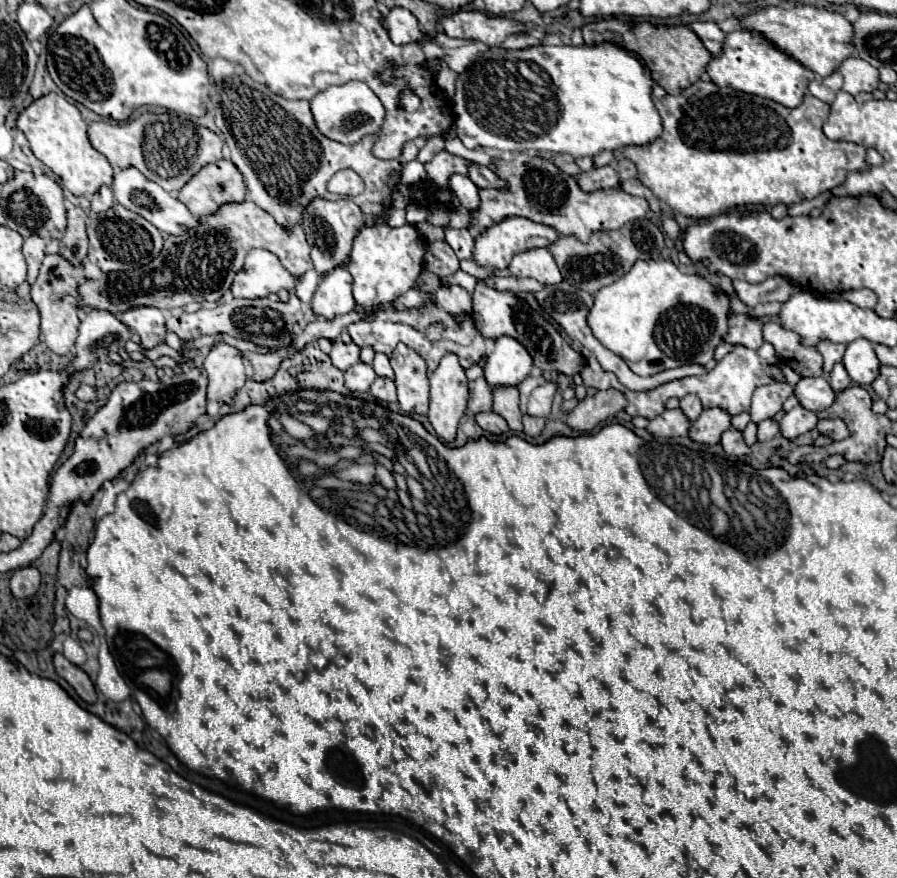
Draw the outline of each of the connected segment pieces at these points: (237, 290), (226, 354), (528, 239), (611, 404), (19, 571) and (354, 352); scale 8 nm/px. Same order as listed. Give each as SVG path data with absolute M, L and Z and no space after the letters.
M254 248L246 256L242 272L236 272L230 292L234 298L262 298L282 288L292 290L296 280L298 278L290 276L272 252Z
M218 342L206 356L204 368L208 372L208 400L224 398L232 404L234 392L246 382L242 352L226 342Z
M508 216L506 220L500 220L498 224L486 228L482 234L476 236L474 240L474 254L472 254L472 262L486 266L486 268L508 268L512 254L534 248L534 246L548 246L550 242L554 242L558 238L558 232L550 226L544 224L536 224L532 220L520 218L520 216Z
M614 388L600 390L594 396L586 396L574 410L568 412L566 424L580 432L590 432L596 424L616 416L626 408L626 396Z
M34 566L16 568L10 578L10 590L14 598L28 598L34 596L40 588L40 572Z
M334 340L332 342L330 358L332 358L332 362L334 362L336 368L346 370L348 366L352 366L352 364L356 364L360 360L360 348L354 342L346 344L342 340Z

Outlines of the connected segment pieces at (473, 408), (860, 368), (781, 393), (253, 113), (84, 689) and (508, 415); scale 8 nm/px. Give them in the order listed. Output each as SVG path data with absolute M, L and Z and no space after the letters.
M480 376L478 380L470 382L470 402L468 402L468 412L488 412L492 410L492 386L486 384L486 378Z
M858 338L846 346L842 364L850 374L850 378L862 386L872 384L872 380L878 376L880 366L870 340L866 338Z
M774 382L758 388L752 396L752 422L762 422L766 418L774 418L776 412L782 410L784 400L792 394L792 386L788 382Z
M234 74L228 76L222 82L216 82L210 90L210 100L212 100L212 112L214 112L214 122L222 130L226 144L230 148L230 160L232 164L242 172L244 184L246 184L246 196L256 202L260 208L270 212L278 224L282 226L292 226L298 224L302 218L302 208L314 198L326 198L326 200L336 200L338 196L330 194L326 184L328 180L342 168L354 170L362 180L364 180L364 192L360 196L350 198L362 212L364 216L370 214L380 214L390 208L390 194L400 182L400 172L402 168L416 158L418 150L426 144L426 136L418 136L418 140L410 140L404 144L402 154L398 160L378 160L372 154L372 144L378 140L378 134L368 134L364 136L358 144L342 144L334 142L322 132L318 132L318 126L314 124L312 112L310 112L310 102L308 100L286 100L282 96L276 96L270 92L264 84L258 84L256 80L250 80L248 74Z
M54 654L54 668L56 668L56 674L60 678L64 678L76 692L78 696L84 700L84 702L96 702L96 690L94 690L94 684L90 680L90 676L78 668L76 664L72 664L70 660L66 660L62 654Z
M516 386L494 388L494 412L498 412L510 426L510 430L522 430L522 412L520 412L520 394Z

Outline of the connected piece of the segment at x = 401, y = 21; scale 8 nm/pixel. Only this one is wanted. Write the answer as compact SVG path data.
M394 6L382 16L382 24L390 34L390 40L394 44L406 44L406 42L422 42L422 32L418 28L418 20L414 14L406 8Z

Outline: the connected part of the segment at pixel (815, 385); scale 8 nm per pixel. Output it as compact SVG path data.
M802 378L796 384L794 392L800 398L800 404L812 412L830 408L836 400L836 392L830 388L830 382L826 378Z

